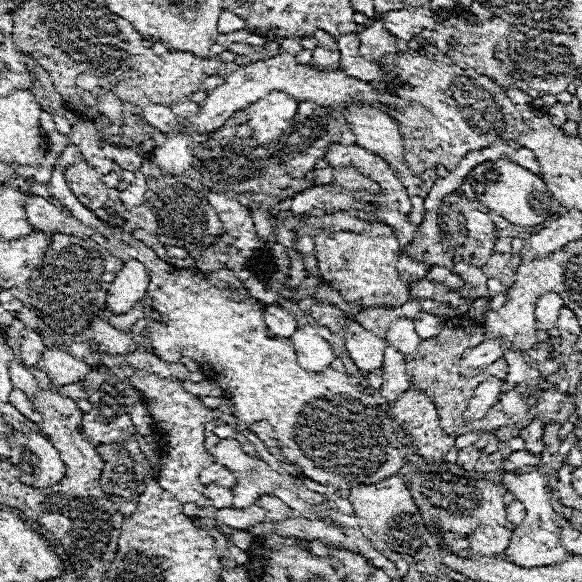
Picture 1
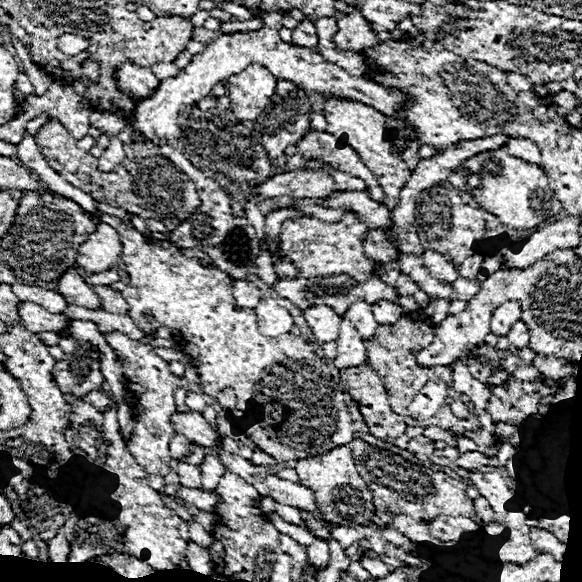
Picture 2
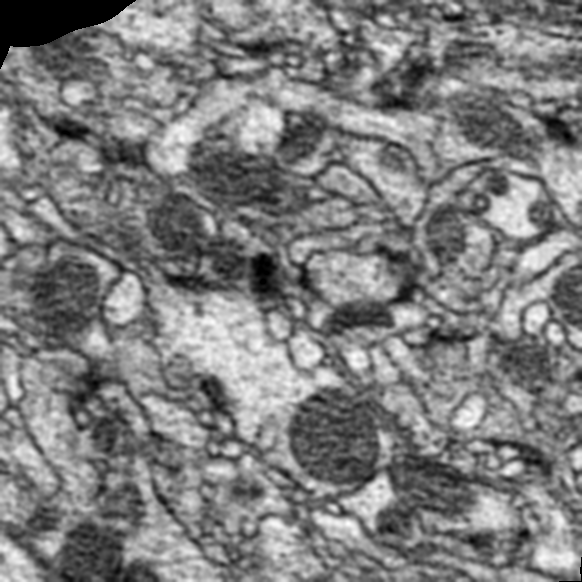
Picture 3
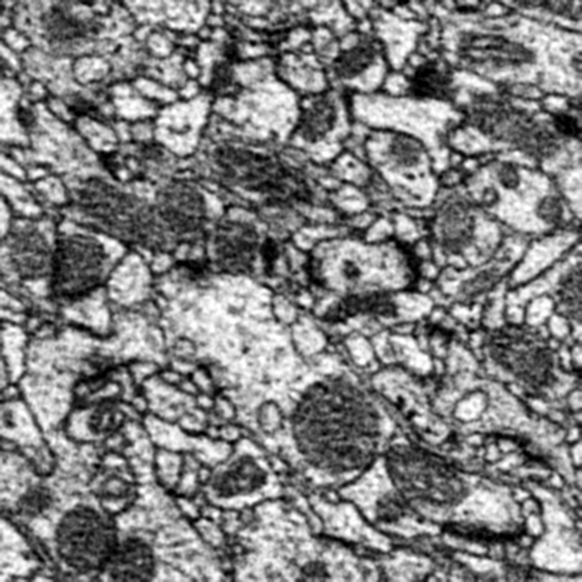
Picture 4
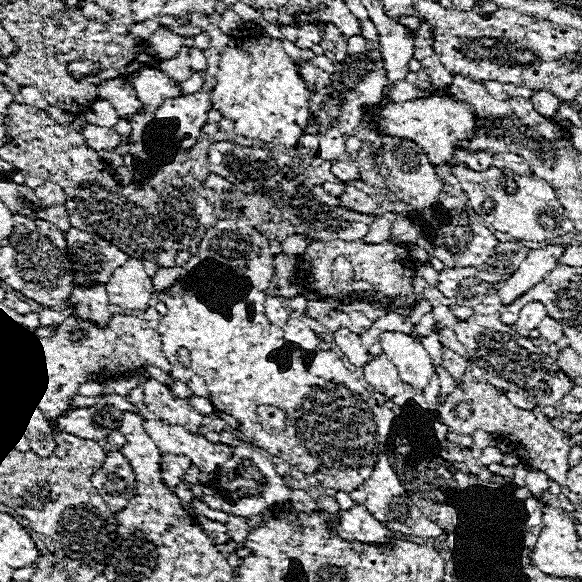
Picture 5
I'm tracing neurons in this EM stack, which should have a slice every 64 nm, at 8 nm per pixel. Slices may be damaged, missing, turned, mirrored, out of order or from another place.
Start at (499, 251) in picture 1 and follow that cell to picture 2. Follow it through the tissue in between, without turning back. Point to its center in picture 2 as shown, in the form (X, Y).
(471, 269)

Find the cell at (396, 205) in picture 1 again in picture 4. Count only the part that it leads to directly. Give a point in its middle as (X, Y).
(348, 168)

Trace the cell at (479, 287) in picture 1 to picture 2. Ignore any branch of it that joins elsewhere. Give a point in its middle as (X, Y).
(439, 266)

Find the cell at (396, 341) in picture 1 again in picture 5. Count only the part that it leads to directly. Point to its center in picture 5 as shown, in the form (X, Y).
(415, 365)

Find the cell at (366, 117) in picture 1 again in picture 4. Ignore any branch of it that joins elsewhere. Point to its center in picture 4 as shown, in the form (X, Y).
(402, 162)

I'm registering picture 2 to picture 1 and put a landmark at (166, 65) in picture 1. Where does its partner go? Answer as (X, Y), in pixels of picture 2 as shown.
(152, 29)

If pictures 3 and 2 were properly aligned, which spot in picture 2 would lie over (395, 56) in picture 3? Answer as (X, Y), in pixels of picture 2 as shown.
(386, 25)

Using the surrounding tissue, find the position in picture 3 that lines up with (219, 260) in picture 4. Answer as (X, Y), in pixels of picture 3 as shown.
(213, 276)

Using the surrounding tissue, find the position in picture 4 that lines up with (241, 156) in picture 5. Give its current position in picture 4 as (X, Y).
(240, 155)

